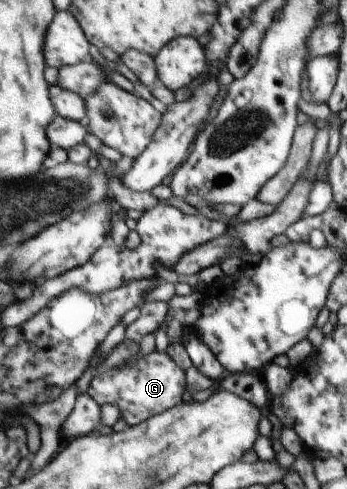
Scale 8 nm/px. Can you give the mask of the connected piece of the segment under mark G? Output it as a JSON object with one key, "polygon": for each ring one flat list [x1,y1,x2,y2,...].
{"polygon":[[151,351,138,358,132,365,122,363,105,372,96,371,86,393,99,405,114,404,127,426,133,426,153,415,179,406,183,396,183,372,166,352]]}

